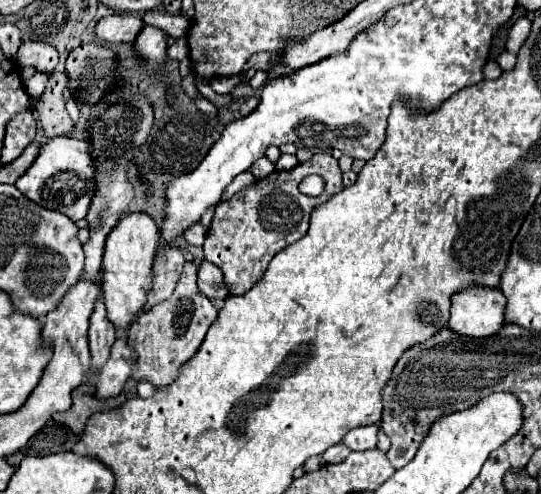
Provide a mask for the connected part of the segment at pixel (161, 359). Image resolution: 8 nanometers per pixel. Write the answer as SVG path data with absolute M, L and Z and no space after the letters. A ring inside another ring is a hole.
M185 263L175 293L151 311L139 315L139 319L129 327L127 343L137 353L131 367L131 377L137 383L147 381L157 389L171 385L179 377L181 367L199 351L209 327L215 321L217 309L197 289L197 265Z

